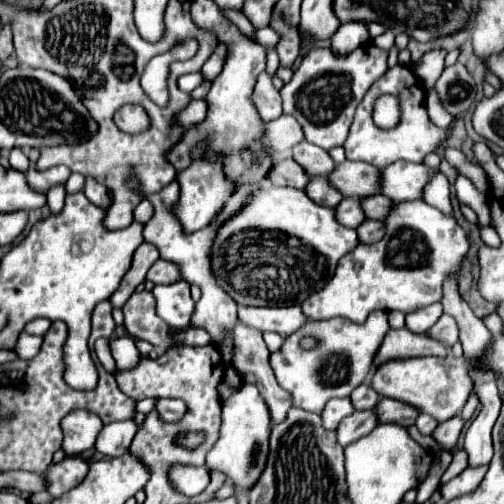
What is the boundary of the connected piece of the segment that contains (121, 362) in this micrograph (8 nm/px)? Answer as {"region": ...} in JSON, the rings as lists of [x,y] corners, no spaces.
{"region":[[[114,337],[110,343],[110,349],[112,349],[112,355],[116,359],[114,373],[118,373],[120,369],[134,369],[140,363],[142,355],[140,355],[134,339],[130,339],[130,337]]]}

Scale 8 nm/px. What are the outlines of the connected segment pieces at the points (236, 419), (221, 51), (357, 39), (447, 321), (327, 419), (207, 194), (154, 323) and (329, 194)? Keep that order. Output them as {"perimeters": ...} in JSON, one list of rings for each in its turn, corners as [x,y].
{"perimeters":[[[[244,383],[240,391],[222,403],[222,427],[220,437],[206,455],[206,467],[222,471],[238,491],[250,491],[260,479],[260,473],[268,461],[268,437],[270,437],[270,413],[266,401],[260,397],[252,383]]],[[[220,43],[218,47],[216,47],[216,51],[212,53],[212,57],[204,63],[204,67],[202,67],[202,73],[206,75],[206,81],[212,81],[220,71],[222,71],[222,65],[224,65],[224,61],[226,61],[226,55],[228,55],[228,49],[226,49],[226,45],[224,43]]],[[[348,21],[348,23],[340,25],[336,35],[332,37],[332,49],[336,53],[344,55],[344,53],[350,53],[350,51],[358,49],[368,39],[370,39],[368,23],[364,23],[364,21]]],[[[443,314],[440,321],[432,325],[432,329],[428,329],[426,335],[436,341],[444,341],[444,345],[452,347],[458,341],[458,325],[450,315]]],[[[332,399],[326,403],[324,411],[322,411],[322,423],[324,423],[324,429],[328,431],[336,431],[336,427],[340,425],[340,421],[348,415],[352,415],[354,409],[352,409],[352,403],[350,399]]],[[[222,155],[196,159],[190,165],[190,169],[184,169],[178,173],[176,181],[180,185],[180,199],[172,207],[172,213],[180,221],[184,233],[196,233],[196,231],[208,227],[208,221],[212,221],[212,217],[216,217],[216,213],[228,203],[228,197],[232,197],[232,189],[236,189],[236,185],[232,185],[232,181],[228,181],[228,177],[224,177]]],[[[150,291],[132,293],[124,303],[122,313],[128,335],[148,341],[162,351],[170,349],[170,327],[156,315],[154,297]]],[[[312,177],[312,181],[308,181],[308,197],[312,197],[312,201],[324,205],[324,207],[336,207],[342,199],[342,195],[328,183],[326,177]]]]}

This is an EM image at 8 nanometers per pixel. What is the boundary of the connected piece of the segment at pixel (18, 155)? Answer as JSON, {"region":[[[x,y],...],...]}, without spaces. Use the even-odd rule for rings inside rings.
{"region":[[[12,149],[8,161],[10,161],[10,165],[12,165],[14,169],[18,169],[18,171],[26,171],[28,165],[30,165],[30,161],[28,161],[28,157],[24,155],[22,149]]]}

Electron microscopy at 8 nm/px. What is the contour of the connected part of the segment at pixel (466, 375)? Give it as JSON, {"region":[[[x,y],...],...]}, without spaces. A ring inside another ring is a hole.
{"region":[[[416,357],[416,359],[400,359],[400,361],[388,361],[382,367],[376,369],[372,377],[372,387],[380,397],[390,397],[404,401],[420,413],[426,413],[434,417],[438,423],[444,423],[458,415],[462,407],[466,405],[468,397],[474,393],[474,377],[470,375],[472,363],[466,361],[466,357]]]}

